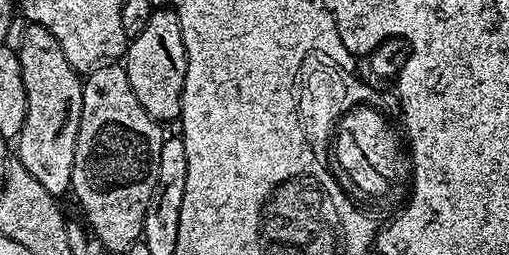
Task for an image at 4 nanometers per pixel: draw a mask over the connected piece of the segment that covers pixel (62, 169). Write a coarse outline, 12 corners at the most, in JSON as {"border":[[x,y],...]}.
{"border":[[36,23],[17,42],[18,163],[71,191],[83,79]]}

